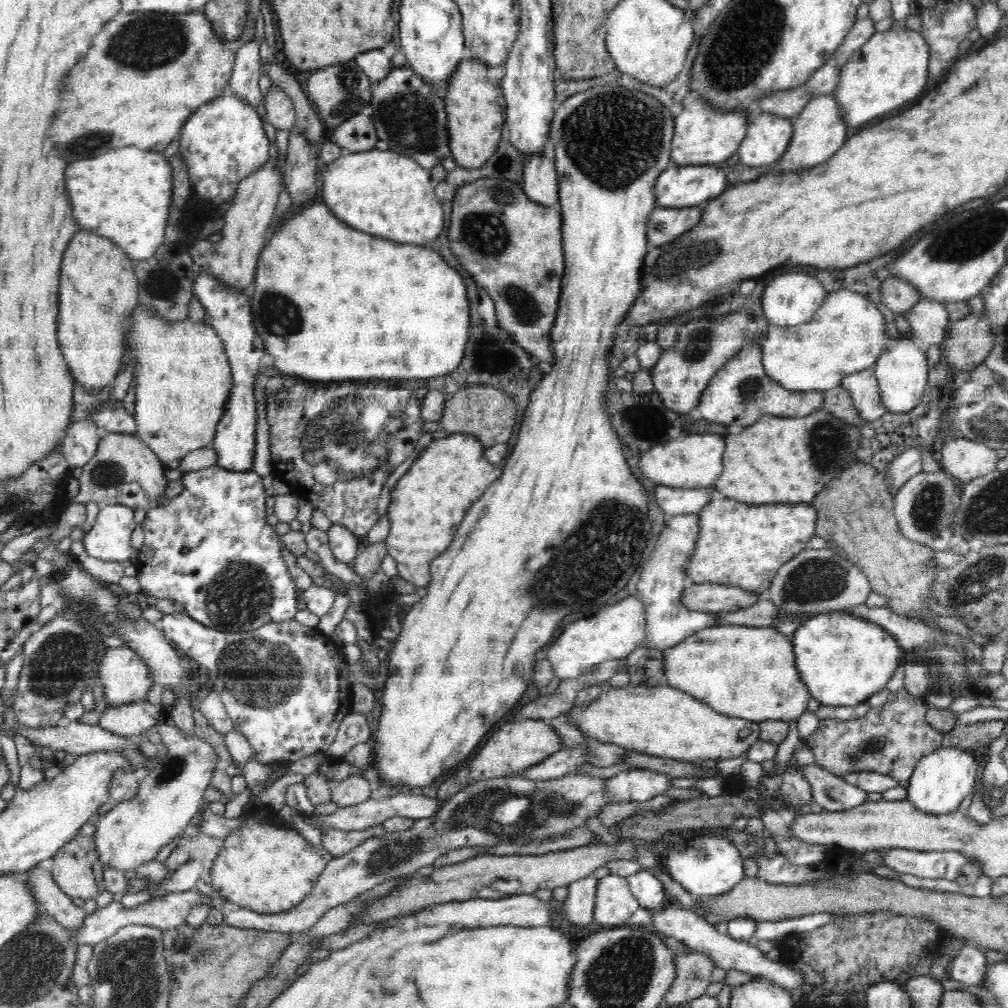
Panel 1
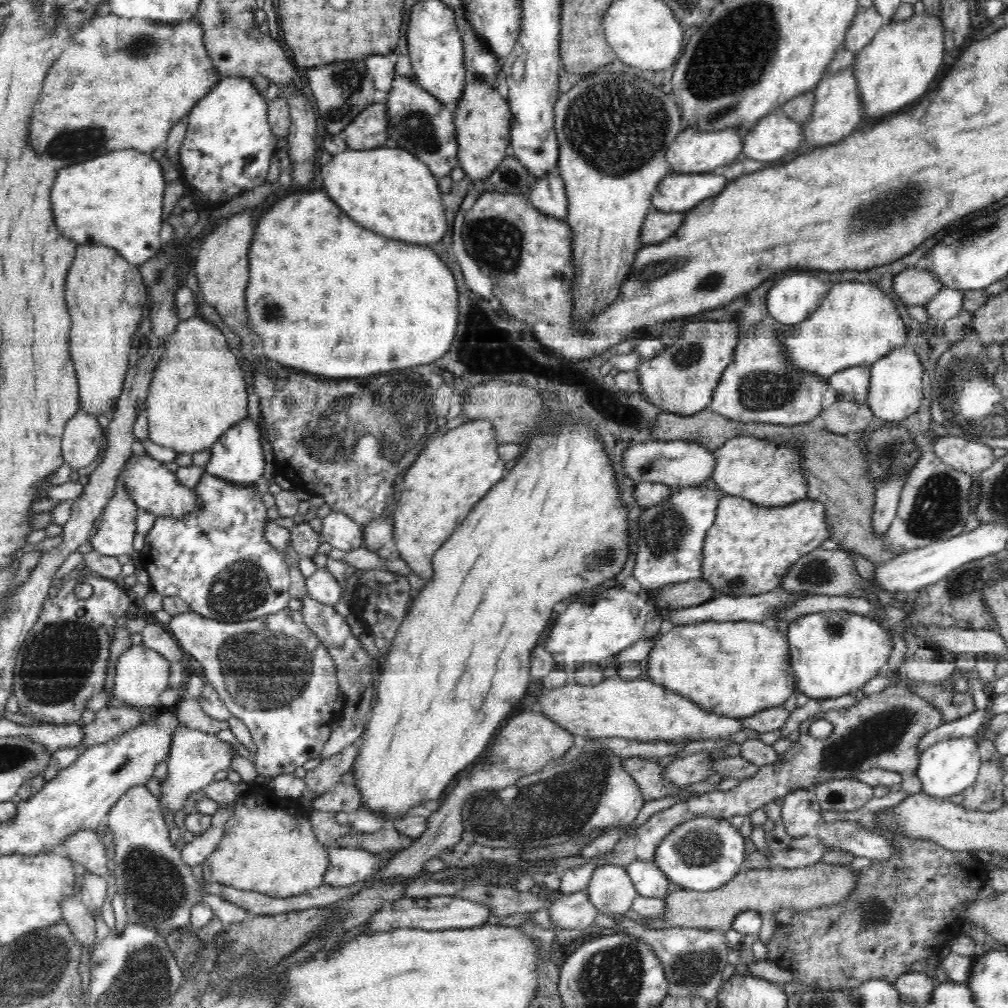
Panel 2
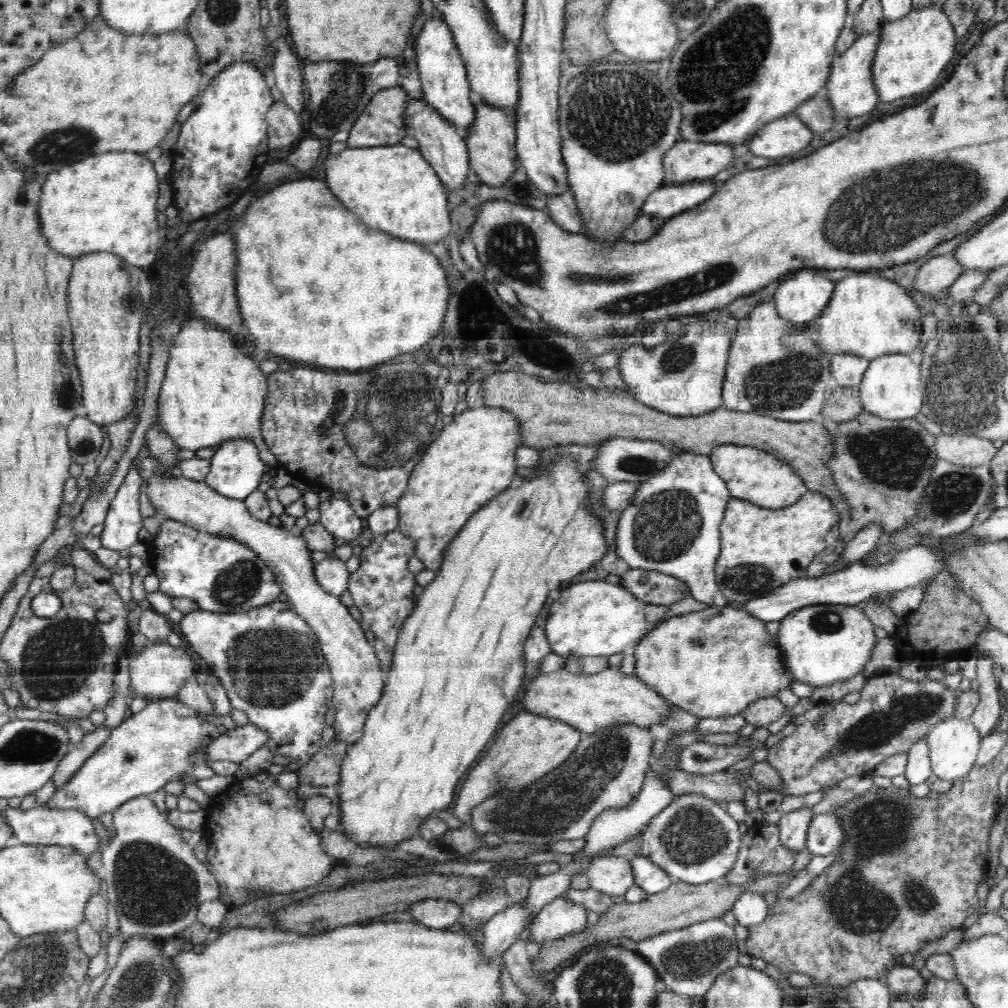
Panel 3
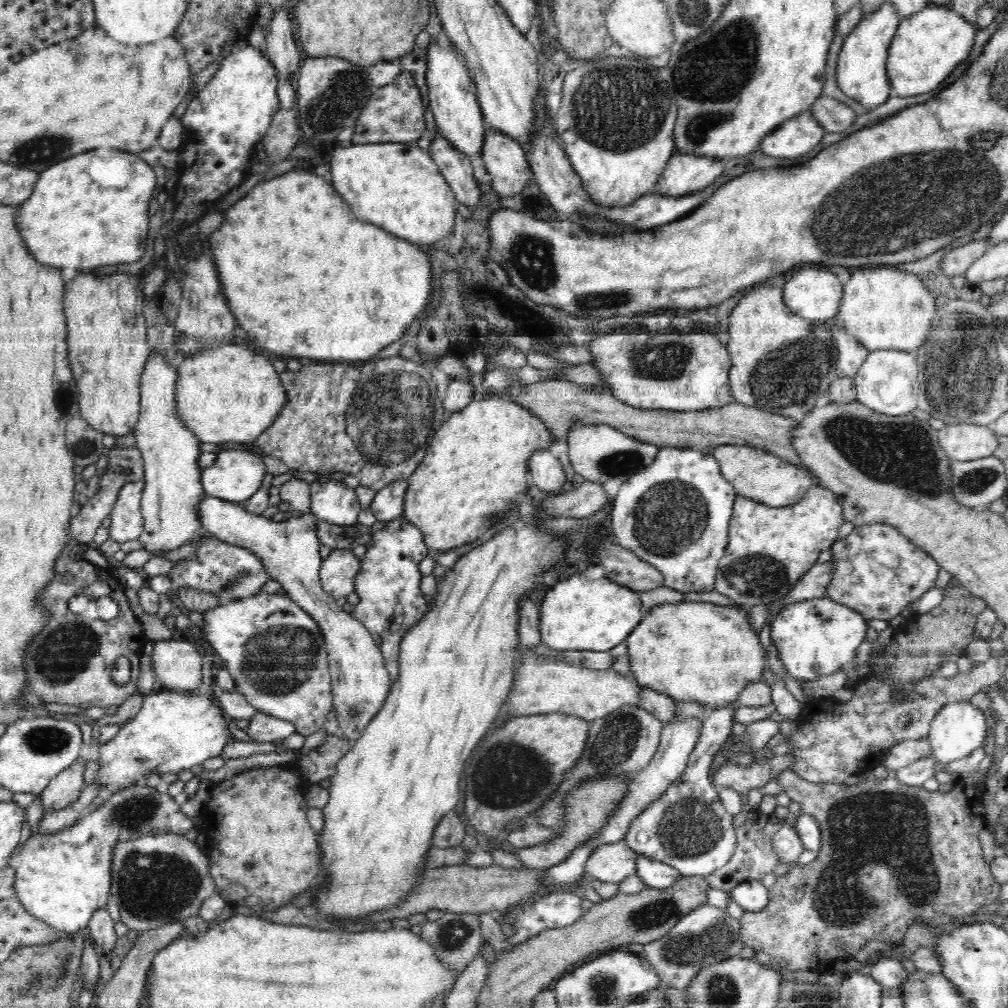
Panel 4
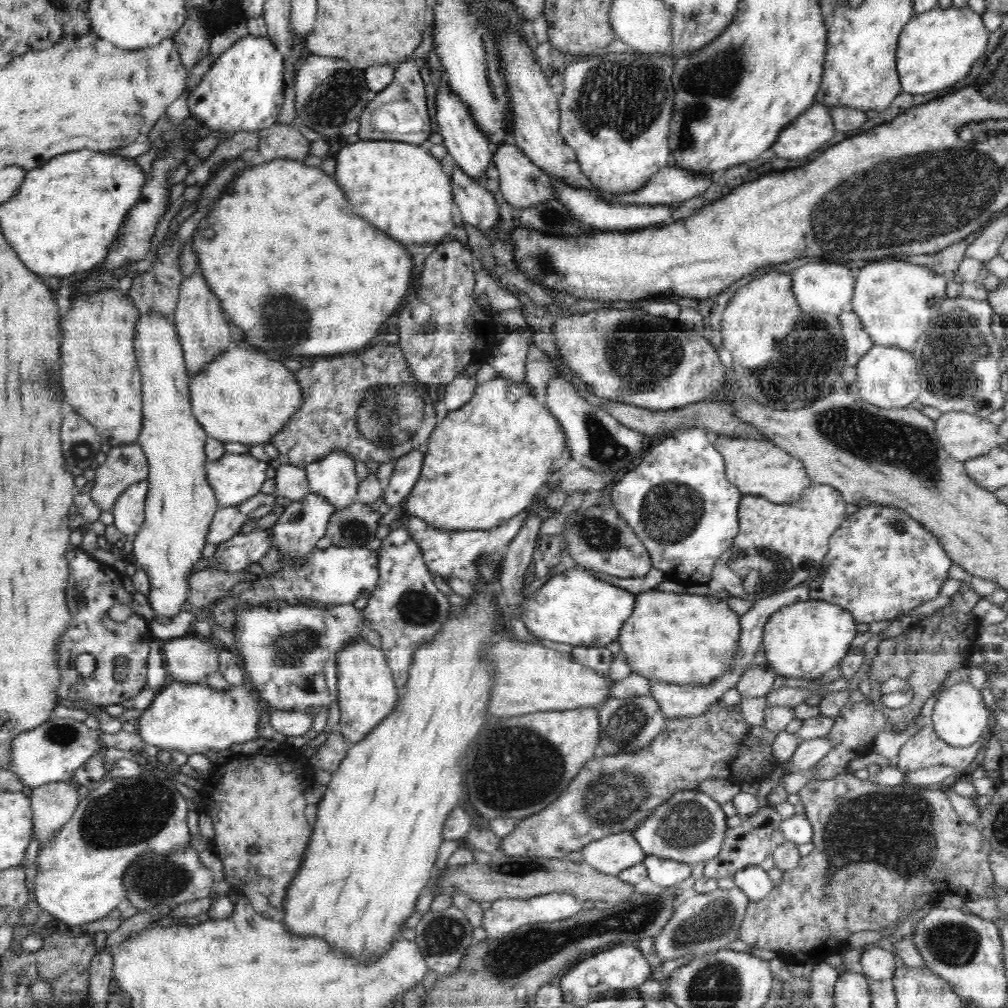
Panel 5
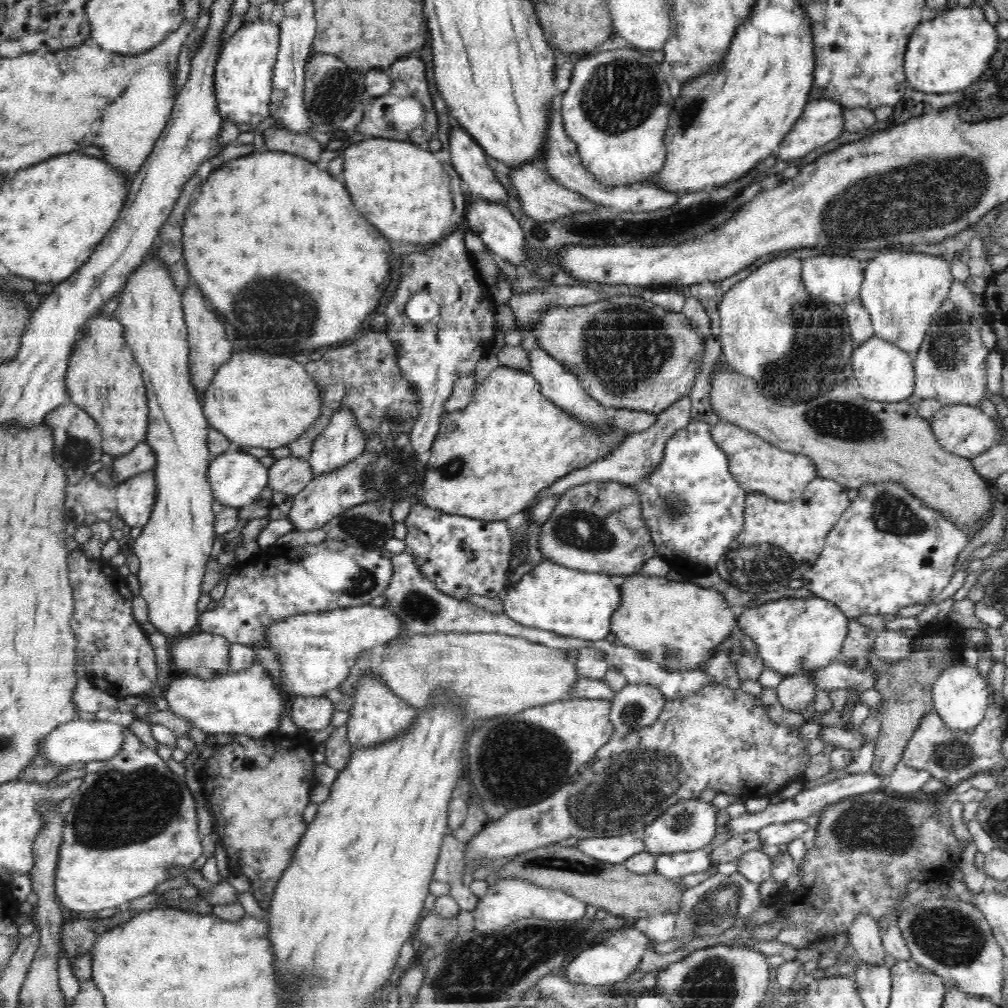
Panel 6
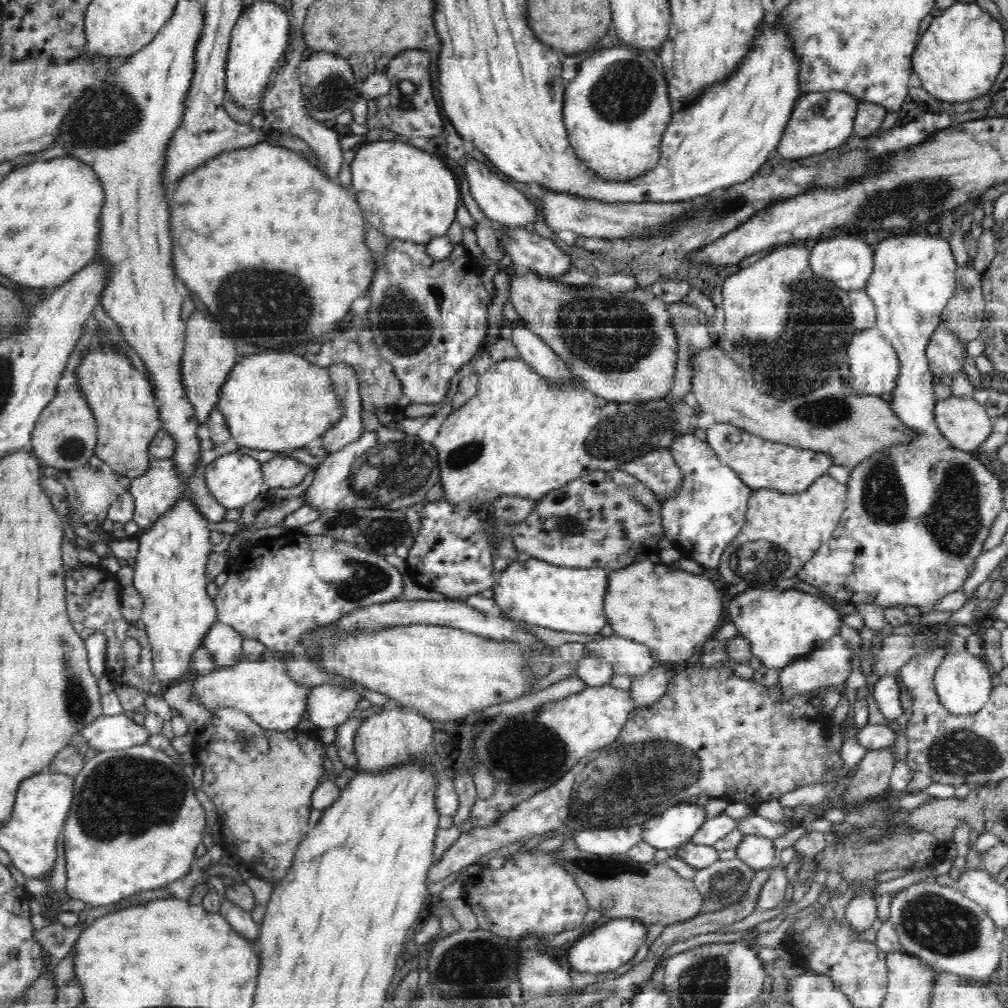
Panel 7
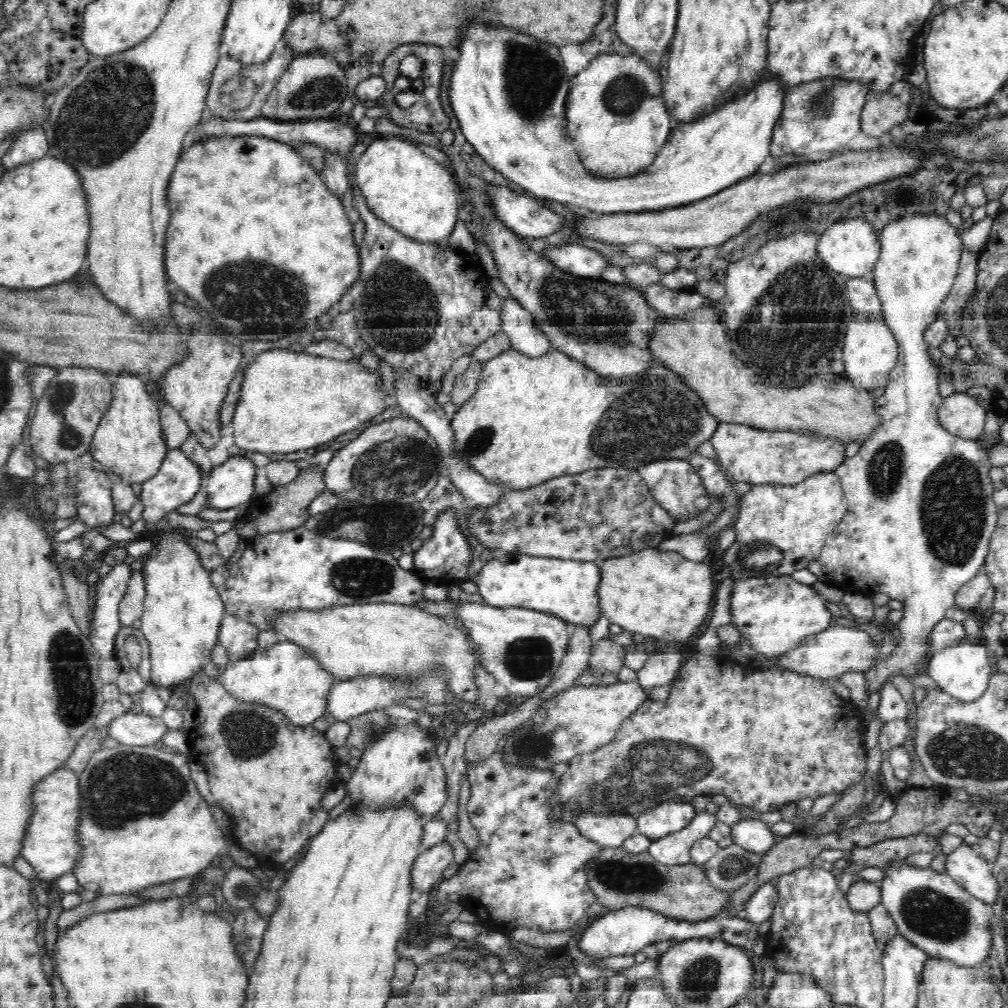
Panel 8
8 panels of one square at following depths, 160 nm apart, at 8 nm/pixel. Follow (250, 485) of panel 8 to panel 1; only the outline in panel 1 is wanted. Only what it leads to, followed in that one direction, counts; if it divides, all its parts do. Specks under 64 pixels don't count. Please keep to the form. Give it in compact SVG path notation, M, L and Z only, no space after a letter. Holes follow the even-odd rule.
M204 271L196 272L193 294L202 303L208 312L210 326L217 332L223 342L229 363L231 364L232 388L227 411L216 427L215 439L212 447L216 451L216 465L228 471L250 471L254 463L254 446L256 446L256 424L258 415L256 409L256 395L254 395L254 382L256 376L262 371L260 363L265 354L264 341L257 334L252 324L250 291L243 294L228 290L220 282L206 275Z

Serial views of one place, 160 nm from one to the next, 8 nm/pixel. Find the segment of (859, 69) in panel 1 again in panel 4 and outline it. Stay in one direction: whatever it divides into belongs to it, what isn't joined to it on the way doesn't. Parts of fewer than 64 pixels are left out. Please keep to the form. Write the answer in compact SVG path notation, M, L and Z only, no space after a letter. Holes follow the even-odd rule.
M928 4L920 12L901 19L887 56L887 75L892 93L898 96L916 96L934 90L950 73L968 58L976 27L960 13L948 6Z

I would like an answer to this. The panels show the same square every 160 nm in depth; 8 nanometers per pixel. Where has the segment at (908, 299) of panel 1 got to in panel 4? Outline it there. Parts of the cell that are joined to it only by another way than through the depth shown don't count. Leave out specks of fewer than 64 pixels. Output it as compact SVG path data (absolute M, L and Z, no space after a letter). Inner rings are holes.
M986 238L973 240L963 246L959 246L949 251L942 260L942 274L952 279L956 276L964 275L968 268L980 258L984 251L990 246Z

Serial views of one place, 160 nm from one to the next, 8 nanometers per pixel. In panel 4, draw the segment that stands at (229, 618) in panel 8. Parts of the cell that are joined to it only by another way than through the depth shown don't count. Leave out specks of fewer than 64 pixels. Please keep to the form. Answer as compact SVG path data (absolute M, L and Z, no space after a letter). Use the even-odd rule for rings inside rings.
M175 637L153 645L152 666L157 689L196 691L202 684L203 658L193 642Z

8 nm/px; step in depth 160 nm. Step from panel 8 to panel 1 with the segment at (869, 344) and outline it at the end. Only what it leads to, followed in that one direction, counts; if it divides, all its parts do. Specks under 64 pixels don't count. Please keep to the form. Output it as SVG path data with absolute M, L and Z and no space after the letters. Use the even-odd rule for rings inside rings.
M898 338L879 356L874 364L880 389L881 402L893 415L910 412L925 395L928 380L928 364L925 348L911 338Z

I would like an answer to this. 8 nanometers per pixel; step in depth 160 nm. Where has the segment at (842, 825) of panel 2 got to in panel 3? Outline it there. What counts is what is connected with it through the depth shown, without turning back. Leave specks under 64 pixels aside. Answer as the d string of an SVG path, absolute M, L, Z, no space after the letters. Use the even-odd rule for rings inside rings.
M832 813L814 815L808 826L806 851L813 855L834 854L844 844L844 827Z

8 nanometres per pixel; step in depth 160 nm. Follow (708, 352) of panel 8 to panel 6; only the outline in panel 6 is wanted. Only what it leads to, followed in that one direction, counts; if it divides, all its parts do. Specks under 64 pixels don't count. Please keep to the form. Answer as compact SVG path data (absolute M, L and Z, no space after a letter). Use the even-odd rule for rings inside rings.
M731 366L730 370L722 370L714 376L711 382L709 400L714 413L723 416L737 427L744 428L757 434L766 442L785 450L786 452L800 453L809 456L815 463L817 476L830 478L842 484L844 488L862 488L864 484L878 484L880 480L898 480L904 484L908 492L914 492L924 500L924 504L932 504L938 512L944 512L943 516L952 516L960 528L968 528L980 512L988 512L992 504L996 504L996 497L992 495L990 487L972 466L971 459L956 456L947 450L935 437L930 421L920 417L916 405L910 405L907 401L878 402L868 400L862 396L860 387L852 377L847 377L844 382L839 382L830 392L825 392L813 402L794 404L794 406L776 406L770 404L759 390L756 390L754 380L749 376L742 376Z

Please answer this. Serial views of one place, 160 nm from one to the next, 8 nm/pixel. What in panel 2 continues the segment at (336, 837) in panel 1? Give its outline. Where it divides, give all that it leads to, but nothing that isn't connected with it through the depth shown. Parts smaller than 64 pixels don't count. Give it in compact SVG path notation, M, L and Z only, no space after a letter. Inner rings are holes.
M394 828L377 830L370 833L348 833L340 838L336 847L359 848L368 852L379 853L382 851L396 852L403 851L413 843L414 838L410 838Z

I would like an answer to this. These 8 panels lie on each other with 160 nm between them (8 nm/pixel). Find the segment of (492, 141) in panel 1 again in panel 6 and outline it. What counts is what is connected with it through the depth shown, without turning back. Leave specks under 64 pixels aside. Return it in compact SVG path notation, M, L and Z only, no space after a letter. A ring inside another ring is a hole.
M542 163L524 164L523 167L511 168L509 172L512 188L516 190L516 197L522 205L526 216L534 220L552 223L565 216L583 214L583 212L599 211L602 206L594 204L578 192L573 192L564 185L558 184L545 170Z

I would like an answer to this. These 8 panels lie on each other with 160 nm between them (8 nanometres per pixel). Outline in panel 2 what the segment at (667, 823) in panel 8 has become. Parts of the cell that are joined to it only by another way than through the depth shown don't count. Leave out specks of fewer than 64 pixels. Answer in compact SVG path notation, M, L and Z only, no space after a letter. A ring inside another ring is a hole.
M716 816L693 817L692 820L686 820L684 824L672 828L672 832L664 836L664 840L660 840L653 861L670 881L678 884L679 888L709 892L728 884L728 881L741 871L745 858L744 840L739 829L731 825L728 819Z

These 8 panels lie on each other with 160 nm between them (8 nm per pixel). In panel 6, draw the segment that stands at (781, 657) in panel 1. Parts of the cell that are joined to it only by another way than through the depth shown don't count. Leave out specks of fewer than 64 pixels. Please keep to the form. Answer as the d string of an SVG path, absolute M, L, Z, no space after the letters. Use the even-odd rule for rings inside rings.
M639 574L628 575L619 589L621 600L611 619L611 632L624 647L644 653L666 670L700 669L700 664L710 661L717 647L738 629L732 608L715 589Z

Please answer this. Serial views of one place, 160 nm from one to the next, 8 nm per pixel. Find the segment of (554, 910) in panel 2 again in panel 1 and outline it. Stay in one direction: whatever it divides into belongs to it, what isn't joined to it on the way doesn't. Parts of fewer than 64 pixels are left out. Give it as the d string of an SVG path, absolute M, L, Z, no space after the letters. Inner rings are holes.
M587 876L567 885L568 899L564 900L563 912L570 922L584 927L594 918L598 879Z

